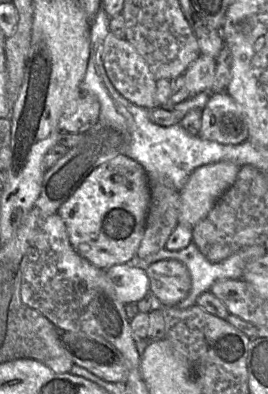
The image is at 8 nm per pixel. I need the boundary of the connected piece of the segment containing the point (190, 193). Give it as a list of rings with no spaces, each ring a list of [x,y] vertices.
[[[221,161],[197,167],[179,190],[178,222],[193,227],[235,182],[240,166]]]

